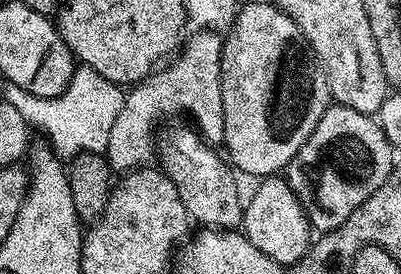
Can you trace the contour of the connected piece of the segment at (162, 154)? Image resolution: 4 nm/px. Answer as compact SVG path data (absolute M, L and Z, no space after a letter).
M194 130L171 131L163 140L157 143L157 163L164 175L173 181L177 188L177 194L185 205L188 216L199 222L198 226L203 229L214 229L216 231L234 231L242 224L245 206L244 196L239 196L239 183L236 172L229 166L228 160L222 154L219 155L214 146L206 139L200 137Z

